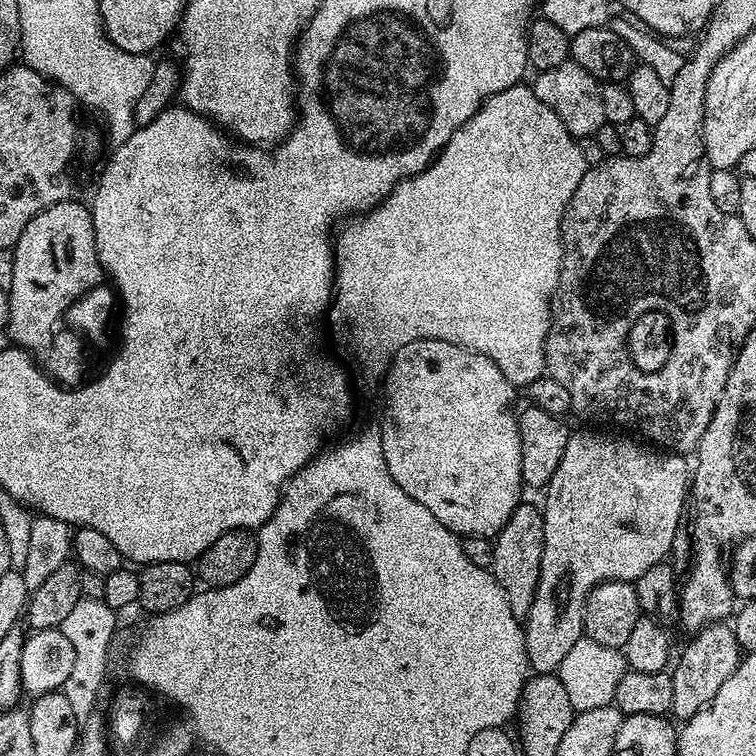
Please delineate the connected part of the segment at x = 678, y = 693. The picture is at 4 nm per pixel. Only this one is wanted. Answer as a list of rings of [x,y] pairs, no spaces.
[[[731,623],[707,624],[689,640],[692,641],[685,646],[684,653],[680,656],[680,665],[676,669],[673,667],[670,672],[674,682],[671,715],[680,722],[687,722],[694,714],[711,704],[714,694],[722,690],[722,682],[726,682],[726,678],[736,672],[742,659],[742,650],[738,646]]]

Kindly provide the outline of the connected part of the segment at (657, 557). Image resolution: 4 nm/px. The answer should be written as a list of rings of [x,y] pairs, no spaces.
[[[596,430],[600,432],[576,432],[573,431],[566,442],[566,454],[562,454],[562,462],[558,462],[558,470],[554,470],[554,478],[546,485],[546,493],[548,497],[542,503],[542,511],[544,514],[544,542],[548,544],[548,552],[556,552],[556,560],[564,560],[564,564],[548,564],[548,568],[564,568],[564,576],[560,576],[560,580],[556,580],[556,608],[560,608],[560,604],[572,604],[572,608],[576,608],[576,612],[572,612],[572,616],[579,616],[582,620],[588,609],[588,599],[590,594],[599,584],[604,584],[608,580],[627,580],[634,582],[642,574],[646,574],[646,570],[650,570],[650,566],[665,563],[666,557],[672,551],[672,543],[677,532],[681,531],[682,524],[680,519],[683,518],[684,512],[686,516],[686,501],[690,496],[690,464],[688,464],[683,455],[665,454],[660,450],[653,450],[651,447],[645,446],[643,443],[637,442],[635,439],[623,440],[620,436],[607,436],[607,431]]]

